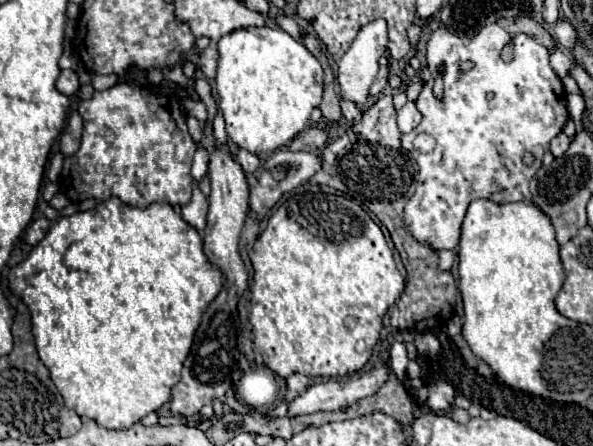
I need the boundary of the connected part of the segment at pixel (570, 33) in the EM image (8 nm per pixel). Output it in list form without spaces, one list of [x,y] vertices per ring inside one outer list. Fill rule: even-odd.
[[[558,20],[554,24],[552,36],[554,36],[556,44],[562,46],[562,48],[566,48],[566,50],[572,50],[572,46],[576,42],[576,32],[574,32],[574,28],[572,28],[572,24],[568,20]]]

